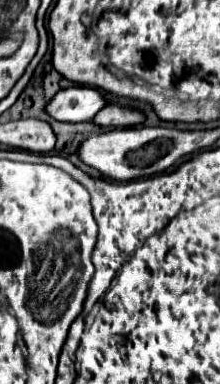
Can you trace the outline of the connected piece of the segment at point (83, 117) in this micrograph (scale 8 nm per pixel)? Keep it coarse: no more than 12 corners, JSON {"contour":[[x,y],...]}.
{"contour":[[92,87],[58,91],[44,111],[66,123],[90,121],[104,97]]}

